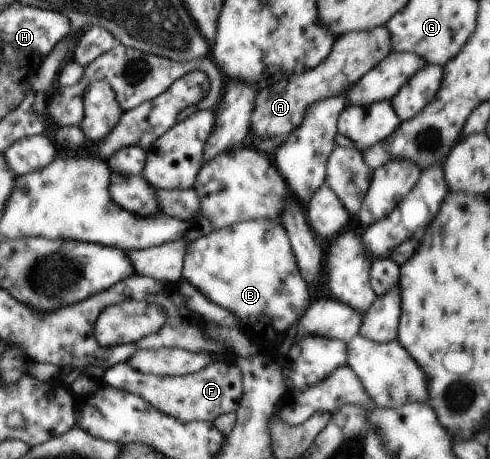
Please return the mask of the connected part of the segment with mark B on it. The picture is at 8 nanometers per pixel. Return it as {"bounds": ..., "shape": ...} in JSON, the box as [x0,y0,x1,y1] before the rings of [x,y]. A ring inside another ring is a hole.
{"bounds":[182,219,313,333],"shape":[[[260,219],[260,221],[244,221],[244,223],[238,223],[238,225],[232,225],[230,229],[226,227],[226,229],[219,229],[219,230],[212,230],[209,234],[206,234],[205,236],[201,236],[200,238],[193,238],[190,243],[187,243],[187,252],[184,258],[183,263],[183,271],[182,271],[182,279],[184,281],[188,282],[189,284],[192,284],[196,289],[199,289],[208,299],[211,299],[216,305],[219,305],[220,307],[223,307],[224,309],[230,310],[238,319],[240,322],[242,322],[242,327],[247,328],[247,326],[244,326],[243,323],[248,323],[250,319],[260,319],[260,317],[264,317],[264,315],[268,315],[270,319],[272,319],[272,323],[274,323],[274,329],[278,331],[278,333],[282,333],[282,329],[285,329],[285,327],[282,327],[282,323],[286,323],[286,327],[291,328],[295,324],[299,322],[300,319],[302,319],[304,312],[309,308],[309,305],[312,303],[313,299],[313,293],[312,291],[309,291],[309,285],[307,284],[307,281],[303,281],[302,274],[300,273],[300,270],[297,266],[297,261],[287,234],[287,231],[284,229],[283,225],[278,225],[278,223],[274,223],[274,221],[266,221],[266,219]]]}

